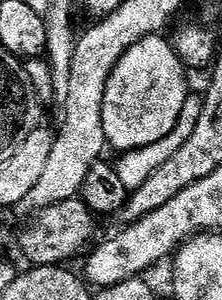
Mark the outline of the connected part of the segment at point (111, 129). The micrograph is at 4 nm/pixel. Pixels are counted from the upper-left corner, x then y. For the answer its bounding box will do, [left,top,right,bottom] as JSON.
[104,35,188,153]

